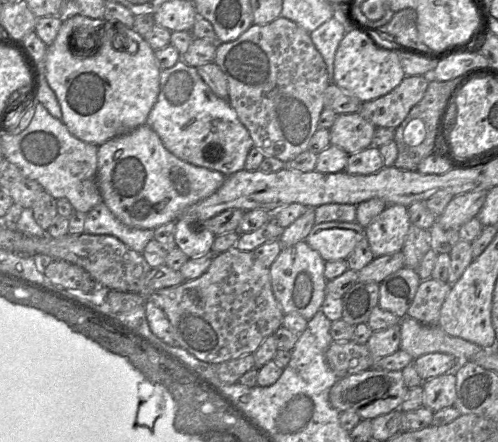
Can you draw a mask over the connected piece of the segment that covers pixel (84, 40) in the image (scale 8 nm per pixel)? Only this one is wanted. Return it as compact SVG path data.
M67 14L55 40L47 47L43 76L57 97L62 111L61 121L69 132L81 141L96 146L146 124L158 98L161 72L154 50L138 33L122 23L114 24L115 30L134 40L128 40L130 45L124 47L122 44L116 44L114 30L108 31L107 39L103 29L96 27L102 27L104 22L103 18L93 19L80 14Z

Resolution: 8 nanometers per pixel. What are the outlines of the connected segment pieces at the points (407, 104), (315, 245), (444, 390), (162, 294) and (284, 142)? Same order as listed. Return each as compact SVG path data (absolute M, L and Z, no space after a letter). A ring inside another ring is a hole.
M423 75L405 76L401 83L388 94L362 103L358 113L375 127L395 129L404 121L411 108L423 98L428 83Z
M325 222L314 225L305 241L325 262L346 260L363 238L364 229L358 222Z
M447 372L422 383L423 405L436 412L453 406L456 400L456 376Z
M236 247L217 254L200 277L156 290L147 299L152 300L166 313L173 328L174 343L197 359L210 364L254 354L262 342L282 326L284 316L272 290L270 269L261 265L252 251L241 251Z
M282 16L266 25L252 24L236 40L217 44L214 63L226 76L230 106L264 158L275 157L288 163L308 150L311 138L319 128L318 121L324 109L324 94L329 83L325 62L307 31Z

